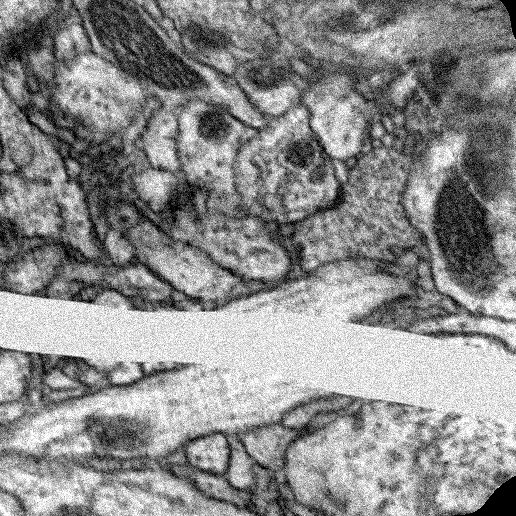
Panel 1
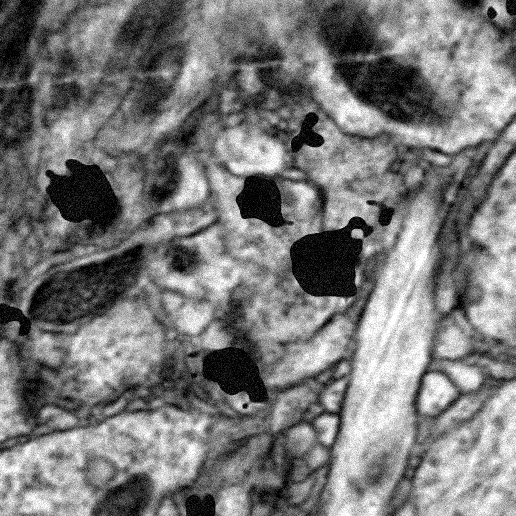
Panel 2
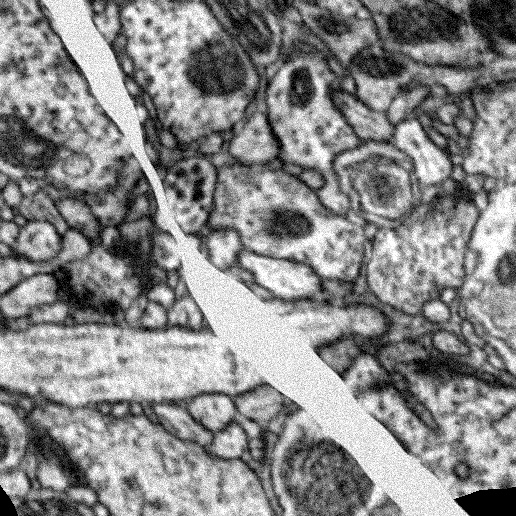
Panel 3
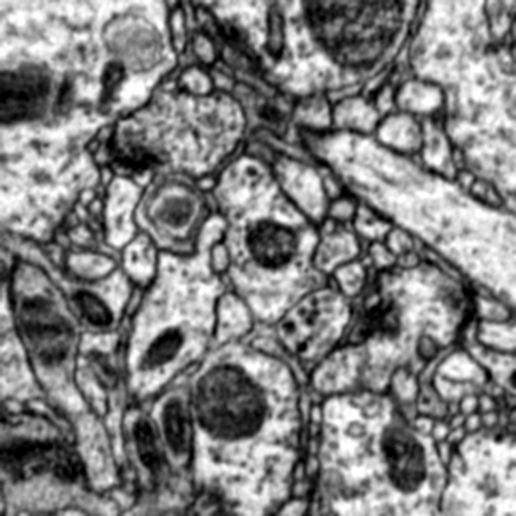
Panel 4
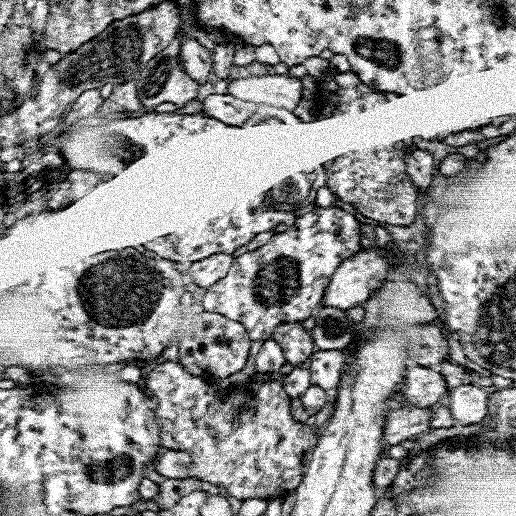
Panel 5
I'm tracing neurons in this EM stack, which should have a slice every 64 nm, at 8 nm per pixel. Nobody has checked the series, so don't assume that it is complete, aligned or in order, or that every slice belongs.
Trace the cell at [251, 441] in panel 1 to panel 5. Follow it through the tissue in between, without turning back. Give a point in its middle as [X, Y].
[428, 346]

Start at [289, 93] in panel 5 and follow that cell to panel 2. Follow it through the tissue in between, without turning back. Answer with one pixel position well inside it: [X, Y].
[246, 151]

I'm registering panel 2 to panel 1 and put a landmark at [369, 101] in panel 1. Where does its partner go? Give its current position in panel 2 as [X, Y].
[242, 110]

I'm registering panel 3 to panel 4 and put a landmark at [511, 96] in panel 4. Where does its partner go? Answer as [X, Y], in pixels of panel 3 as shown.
[147, 504]

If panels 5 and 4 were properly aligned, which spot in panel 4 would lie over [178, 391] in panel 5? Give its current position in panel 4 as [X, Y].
[340, 371]

